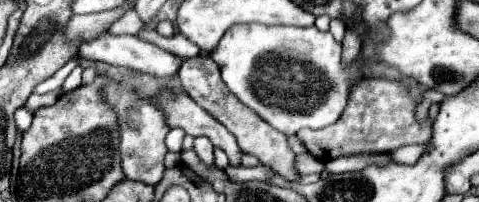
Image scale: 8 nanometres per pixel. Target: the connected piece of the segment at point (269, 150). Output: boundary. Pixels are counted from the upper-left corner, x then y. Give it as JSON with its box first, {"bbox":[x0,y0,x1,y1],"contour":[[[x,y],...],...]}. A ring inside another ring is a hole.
{"bbox":[179,56,299,180],"contour":[[[197,56],[197,58],[185,60],[181,64],[181,70],[179,70],[179,80],[181,80],[183,90],[237,138],[237,144],[243,152],[257,156],[261,160],[261,164],[273,168],[285,180],[297,180],[299,178],[299,174],[295,172],[295,154],[287,144],[287,136],[277,132],[275,128],[271,128],[265,120],[261,120],[261,116],[257,116],[251,108],[245,108],[245,104],[241,104],[229,92],[229,88],[221,80],[219,66],[209,56],[205,56],[205,58]]]}

